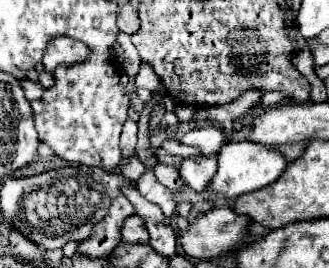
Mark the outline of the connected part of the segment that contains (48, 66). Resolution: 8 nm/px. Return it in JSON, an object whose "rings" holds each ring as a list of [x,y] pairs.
{"rings":[[[53,37],[43,53],[43,67],[45,71],[53,71],[57,65],[71,65],[85,61],[89,49],[81,41],[73,41],[69,37]]]}

